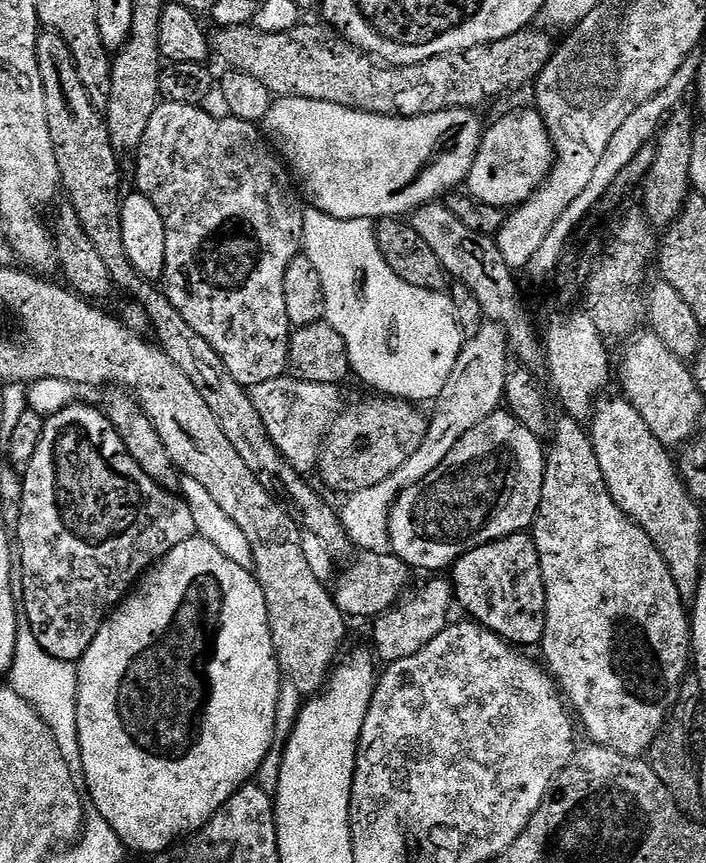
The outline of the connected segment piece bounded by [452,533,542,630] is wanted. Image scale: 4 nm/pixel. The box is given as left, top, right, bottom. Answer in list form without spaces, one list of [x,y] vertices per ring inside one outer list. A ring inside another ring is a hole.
[[[516,533],[505,540],[497,540],[485,547],[467,552],[462,559],[456,561],[452,570],[452,585],[457,605],[462,610],[464,608],[475,623],[488,630],[492,624],[488,626],[488,620],[484,620],[484,608],[492,608],[492,604],[496,604],[496,592],[504,592],[504,588],[520,584],[520,580],[524,580],[528,572],[536,572],[536,576],[542,576],[535,541],[527,533]]]

